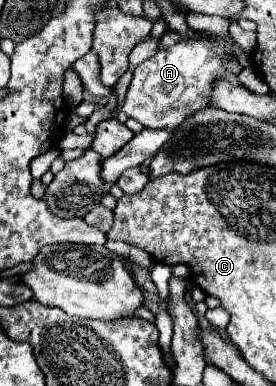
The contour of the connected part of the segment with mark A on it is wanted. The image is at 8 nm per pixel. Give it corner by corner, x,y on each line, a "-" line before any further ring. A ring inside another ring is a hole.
209,32
199,34
201,38
183,38
171,48
159,50
153,58
141,62
133,70
125,104
121,108
129,118
135,118
151,130
177,130
177,126
181,126
189,114
211,106
211,96
217,80
223,80
229,72
225,62
221,62
221,54
229,54
233,62
239,62
239,58
231,52
233,40

